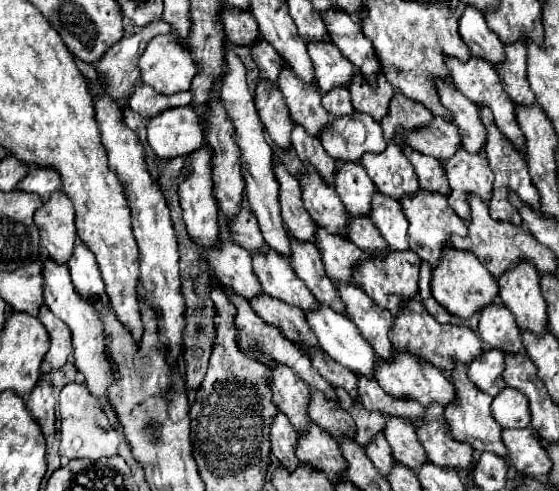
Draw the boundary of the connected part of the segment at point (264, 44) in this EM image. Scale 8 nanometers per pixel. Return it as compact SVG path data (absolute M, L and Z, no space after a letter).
M258 39L250 45L250 51L252 51L252 59L260 69L260 77L268 81L276 81L276 75L280 73L280 67L284 67L284 61L272 49L272 45L266 39Z

